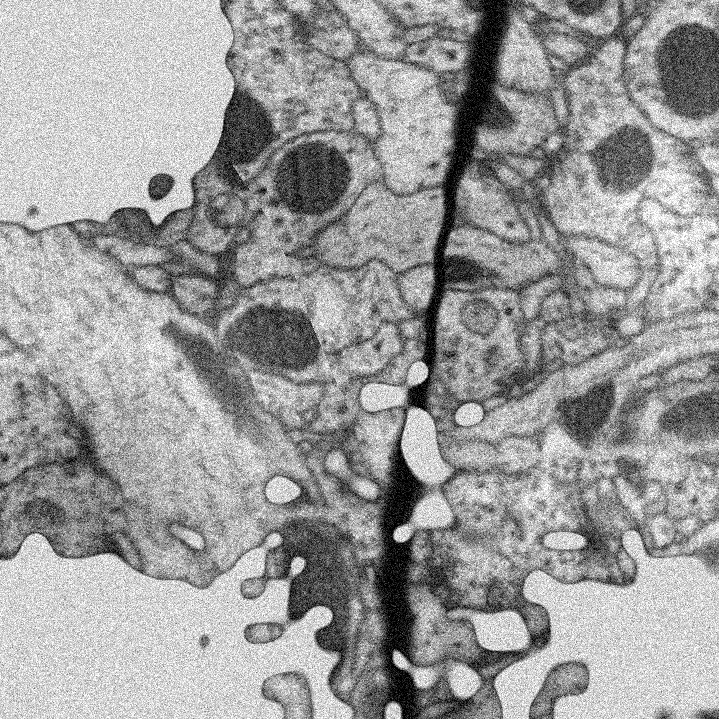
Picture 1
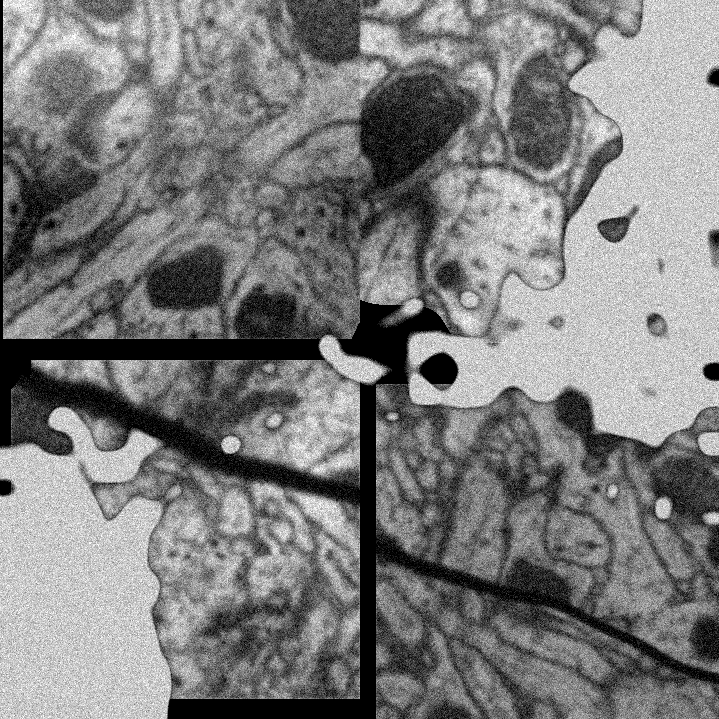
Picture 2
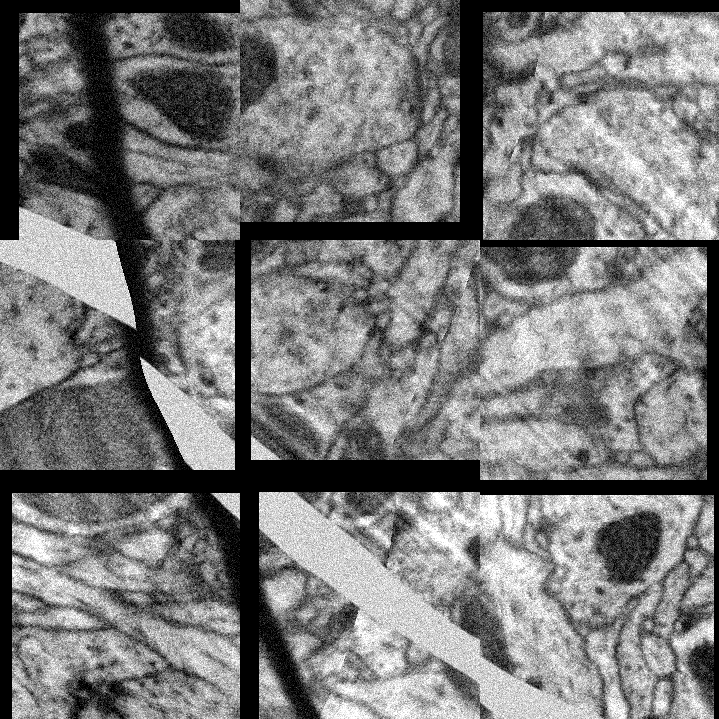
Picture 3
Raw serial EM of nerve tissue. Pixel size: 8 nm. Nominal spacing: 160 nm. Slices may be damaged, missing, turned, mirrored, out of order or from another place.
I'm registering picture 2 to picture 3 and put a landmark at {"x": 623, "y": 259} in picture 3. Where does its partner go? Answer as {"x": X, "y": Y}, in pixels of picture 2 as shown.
{"x": 427, "y": 498}

